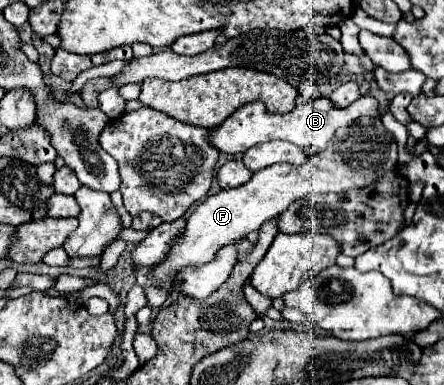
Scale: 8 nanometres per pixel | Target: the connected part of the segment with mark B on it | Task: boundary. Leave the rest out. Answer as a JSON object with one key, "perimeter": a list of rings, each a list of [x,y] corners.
{"perimeter":[[[364,95],[344,109],[332,107],[328,97],[318,97],[314,101],[302,101],[300,99],[300,101],[296,101],[296,107],[290,113],[284,113],[284,115],[270,115],[270,113],[266,113],[266,107],[262,107],[262,103],[256,101],[256,103],[248,103],[248,105],[240,107],[220,127],[212,129],[210,141],[212,141],[214,147],[218,147],[220,151],[230,153],[230,155],[244,153],[252,145],[258,145],[258,143],[264,143],[264,141],[274,141],[274,139],[290,141],[290,143],[294,143],[302,149],[314,145],[322,151],[326,147],[326,143],[334,137],[336,129],[350,127],[360,117],[380,117],[380,105],[374,97]]]}

